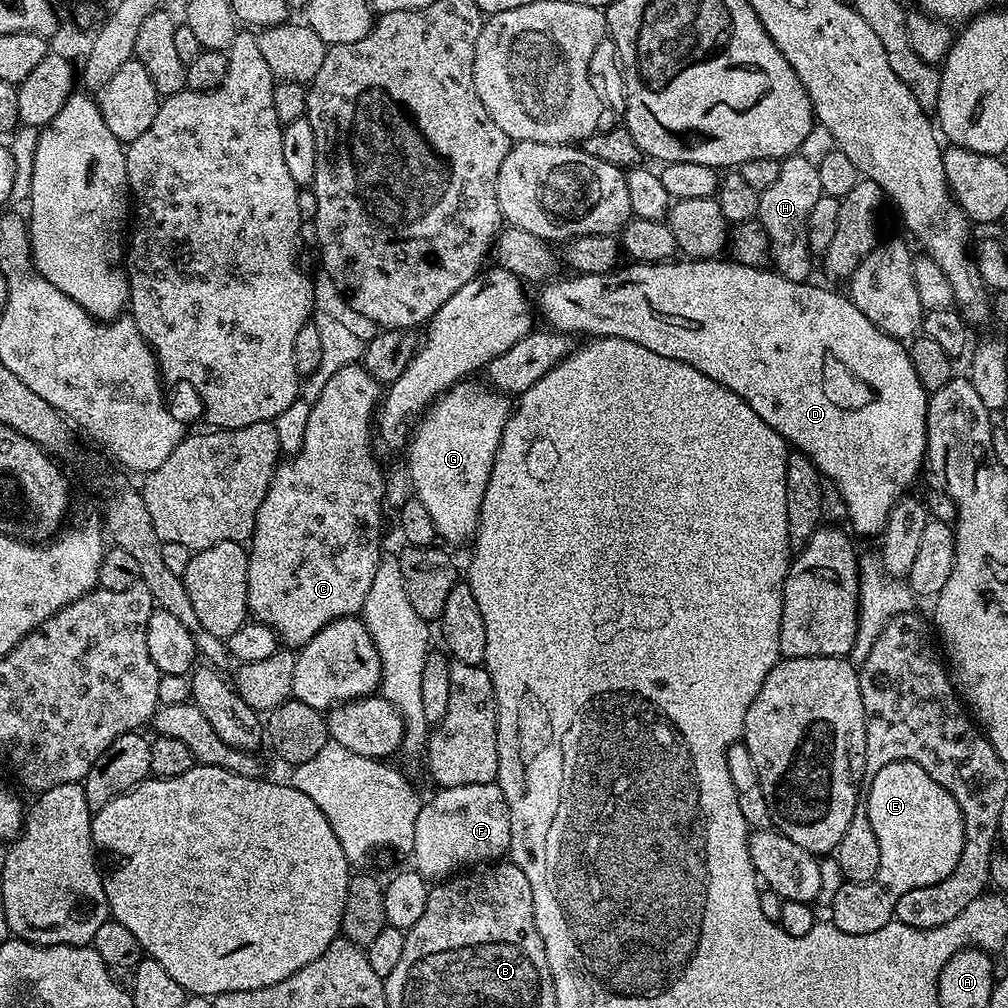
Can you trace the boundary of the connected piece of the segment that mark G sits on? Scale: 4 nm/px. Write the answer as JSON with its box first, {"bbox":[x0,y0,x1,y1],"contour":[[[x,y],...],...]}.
{"bbox":[406,378,510,544],"contour":[[[465,378],[443,391],[417,419],[406,445],[415,499],[426,506],[437,537],[452,544],[469,543],[480,528],[486,482],[510,415],[509,397],[484,384]]]}

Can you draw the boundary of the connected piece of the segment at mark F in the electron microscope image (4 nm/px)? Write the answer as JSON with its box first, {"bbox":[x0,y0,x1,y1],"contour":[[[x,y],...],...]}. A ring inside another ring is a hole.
{"bbox":[412,783,510,882],"contour":[[[497,783],[467,784],[437,791],[432,801],[421,805],[412,848],[413,867],[424,879],[438,882],[449,879],[465,868],[478,866],[501,859],[508,852],[510,844],[510,816],[505,795]]]}

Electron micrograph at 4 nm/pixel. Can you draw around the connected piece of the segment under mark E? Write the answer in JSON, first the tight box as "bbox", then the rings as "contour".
{"bbox":[830,760,964,934],"contour":[[[909,760],[890,762],[870,778],[869,784],[872,785],[866,788],[866,811],[878,842],[880,865],[871,880],[844,882],[834,894],[830,923],[846,934],[874,934],[874,930],[882,930],[882,926],[895,917],[898,898],[915,888],[925,888],[945,880],[950,870],[958,866],[964,845],[964,819],[962,810],[958,810],[958,802],[954,802],[952,795],[938,786],[938,782],[930,778],[922,766]]]}

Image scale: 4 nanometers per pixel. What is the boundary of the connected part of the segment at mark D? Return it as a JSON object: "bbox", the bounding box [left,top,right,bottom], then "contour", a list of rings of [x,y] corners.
{"bbox":[540,258,929,536],"contour":[[[676,258],[664,261],[663,264],[645,264],[643,262],[632,262],[625,266],[617,266],[610,272],[594,273],[581,272],[579,274],[568,274],[565,280],[556,280],[552,278],[543,285],[544,288],[540,292],[540,312],[544,315],[544,320],[549,329],[562,332],[565,334],[577,334],[576,332],[585,332],[588,338],[603,338],[606,336],[613,336],[614,338],[622,338],[630,342],[638,342],[638,346],[646,346],[646,350],[654,350],[654,354],[662,354],[662,358],[674,358],[678,362],[686,362],[690,366],[694,366],[694,370],[702,370],[702,374],[706,374],[706,378],[714,378],[714,382],[718,382],[722,386],[726,386],[734,394],[738,394],[738,398],[742,398],[742,402],[746,402],[750,406],[750,410],[754,410],[754,414],[758,414],[758,418],[762,418],[762,422],[768,425],[779,434],[782,439],[787,440],[789,445],[795,451],[804,452],[814,462],[814,466],[819,470],[821,477],[825,481],[830,482],[834,487],[840,491],[840,496],[844,499],[844,508],[848,511],[848,520],[852,523],[851,531],[857,532],[860,536],[872,536],[883,533],[884,523],[888,521],[888,515],[896,501],[901,499],[909,491],[908,488],[916,480],[916,475],[920,472],[920,467],[923,469],[926,464],[926,445],[928,442],[928,397],[929,393],[922,386],[922,382],[918,382],[918,374],[914,374],[914,362],[912,361],[912,353],[901,341],[897,340],[895,336],[886,334],[882,330],[878,330],[878,326],[874,326],[874,322],[870,322],[870,318],[866,318],[866,314],[862,314],[862,310],[858,310],[858,306],[854,306],[854,302],[847,295],[841,294],[839,296],[836,292],[831,292],[828,288],[815,288],[812,282],[805,282],[803,284],[795,284],[792,280],[782,278],[779,272],[769,270],[767,267],[755,268],[754,266],[742,266],[736,263],[731,258],[713,258],[711,260],[693,260],[691,258]]]}

